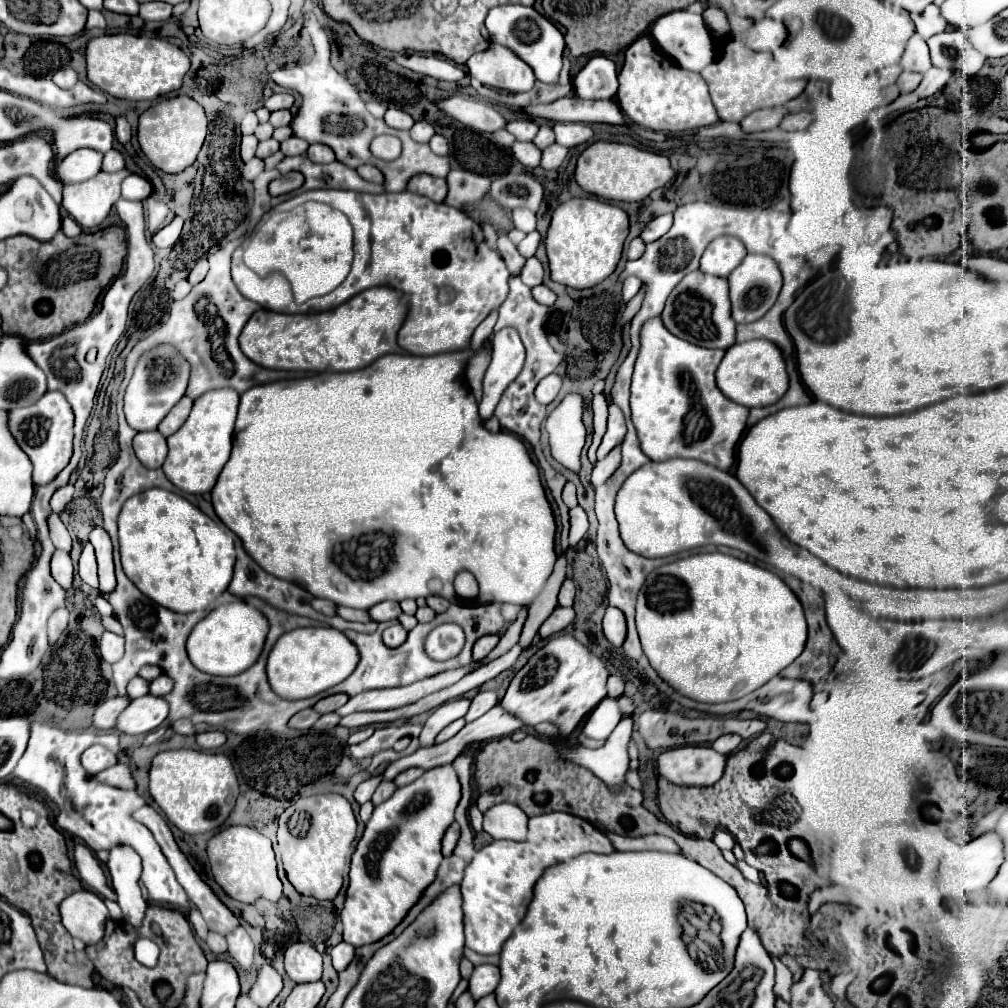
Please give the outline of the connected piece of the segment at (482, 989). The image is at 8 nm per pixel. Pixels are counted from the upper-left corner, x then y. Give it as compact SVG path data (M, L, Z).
M482 964L482 966L476 966L474 968L474 974L470 978L470 992L474 996L474 1000L480 1000L482 996L486 994L492 994L498 986L498 980L500 980L500 972L498 972L498 966L492 966L492 964Z

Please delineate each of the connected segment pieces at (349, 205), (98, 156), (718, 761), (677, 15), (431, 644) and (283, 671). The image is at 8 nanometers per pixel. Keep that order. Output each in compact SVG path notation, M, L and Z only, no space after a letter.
M310 190L290 198L288 202L282 202L280 206L284 206L284 210L292 210L294 206L308 200L324 202L348 216L352 224L352 270L334 292L322 298L308 300L306 304L294 304L294 294L290 292L290 284L286 284L286 276L278 276L278 272L272 272L270 276L260 276L254 270L250 270L242 262L242 254L244 254L244 244L242 244L232 254L232 280L242 296L250 298L252 302L258 302L266 310L284 312L284 314L324 312L344 304L346 300L350 300L352 296L356 296L366 288L392 286L404 292L410 302L410 312L406 316L406 322L402 324L402 330L398 332L398 346L408 352L414 352L416 356L426 356L426 354L430 356L430 354L470 348L470 338L476 326L490 314L490 310L498 308L508 294L510 272L506 270L504 260L488 248L480 224L474 222L458 208L436 204L430 198L412 194L412 192L364 194L364 192L350 192L350 190Z
M88 148L76 150L68 154L56 168L62 182L84 182L102 170L102 152L94 152Z
M680 746L658 756L658 774L680 786L712 786L722 778L724 766L726 756L716 752L712 746Z
M676 10L676 12L664 14L652 24L650 36L660 46L660 50L666 52L670 58L674 58L678 62L678 66L684 70L700 72L714 60L714 44L712 44L710 32L704 26L704 20L700 14L690 14L686 10Z
M428 634L426 652L434 660L450 660L450 658L458 656L464 642L466 642L466 636L434 636L434 634Z
M328 626L296 628L286 632L274 644L266 666L268 682L278 696L286 700L302 700L344 682L356 670L358 660L358 648L346 638L344 632Z

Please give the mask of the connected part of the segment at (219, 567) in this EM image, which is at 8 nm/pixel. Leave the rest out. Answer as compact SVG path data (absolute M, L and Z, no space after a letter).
M148 488L126 500L118 518L122 568L150 600L174 612L208 608L230 584L236 560L232 538L180 494Z

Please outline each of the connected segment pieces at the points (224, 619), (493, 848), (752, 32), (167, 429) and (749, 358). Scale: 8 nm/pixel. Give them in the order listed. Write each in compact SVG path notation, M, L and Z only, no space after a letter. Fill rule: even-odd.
M246 602L222 604L194 626L192 634L188 636L186 650L194 666L202 672L216 676L236 676L248 670L260 658L268 630L268 618L260 614L258 608Z
M550 812L534 816L528 822L526 842L494 840L476 852L468 864L462 880L464 898L464 928L466 928L466 948L478 954L500 954L502 944L510 938L514 928L522 922L526 908L532 900L532 888L540 874L566 858L574 858L582 852L610 854L614 852L610 840L590 822L566 814Z
M762 18L744 36L746 36L746 46L750 50L776 50L786 42L788 30L778 20Z
M184 396L184 398L166 414L166 418L160 422L158 432L162 432L166 438L168 438L170 434L174 434L174 432L186 422L186 418L188 418L188 414L190 414L190 408L192 408L192 400Z
M748 340L734 344L730 350L726 350L726 356L716 370L716 382L722 394L732 402L748 408L770 406L788 390L788 374L782 352L776 344L770 344L770 340Z

